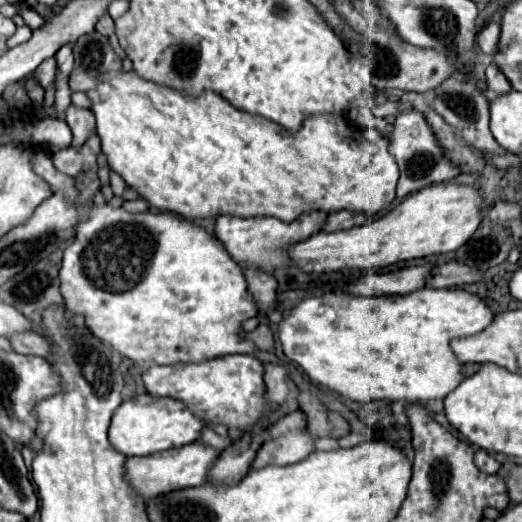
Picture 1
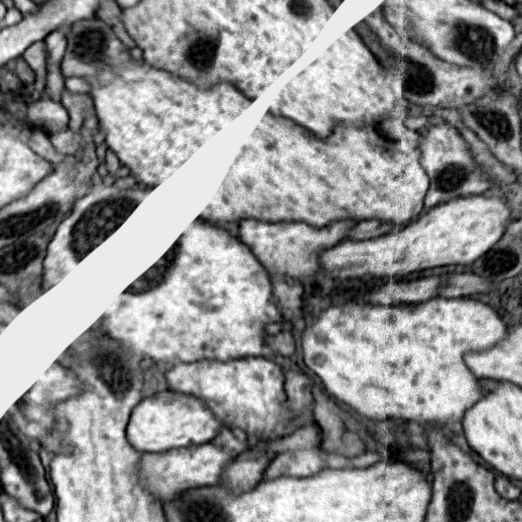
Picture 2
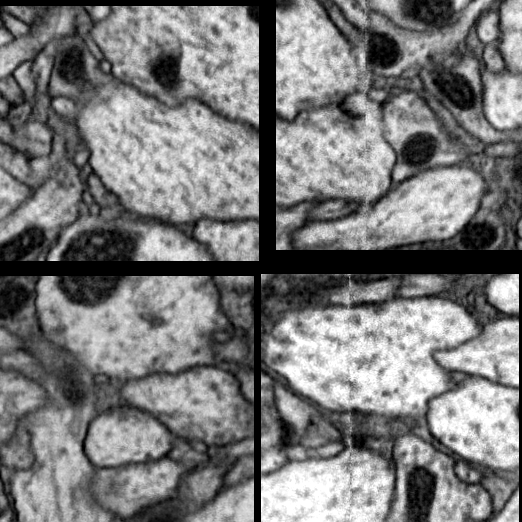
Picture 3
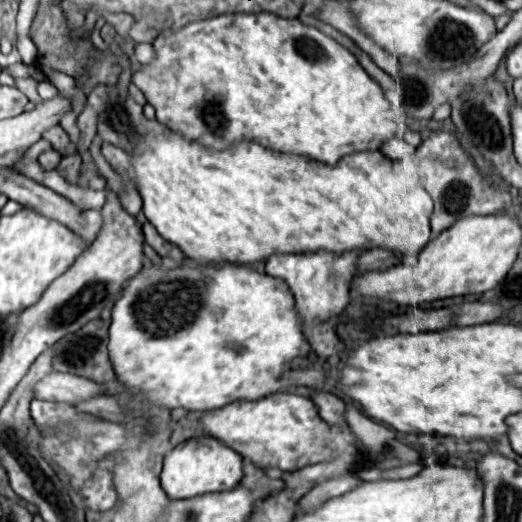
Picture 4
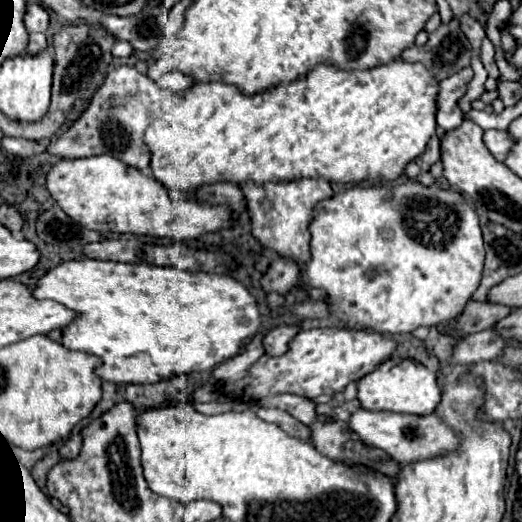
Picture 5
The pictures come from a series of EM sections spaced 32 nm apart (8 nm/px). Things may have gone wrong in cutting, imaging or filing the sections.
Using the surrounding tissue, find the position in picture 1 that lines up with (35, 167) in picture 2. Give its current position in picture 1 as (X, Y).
(34, 190)

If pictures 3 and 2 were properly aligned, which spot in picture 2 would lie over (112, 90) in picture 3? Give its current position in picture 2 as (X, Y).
(140, 75)

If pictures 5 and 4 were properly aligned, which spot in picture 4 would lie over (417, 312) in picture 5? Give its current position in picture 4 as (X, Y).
(185, 392)

